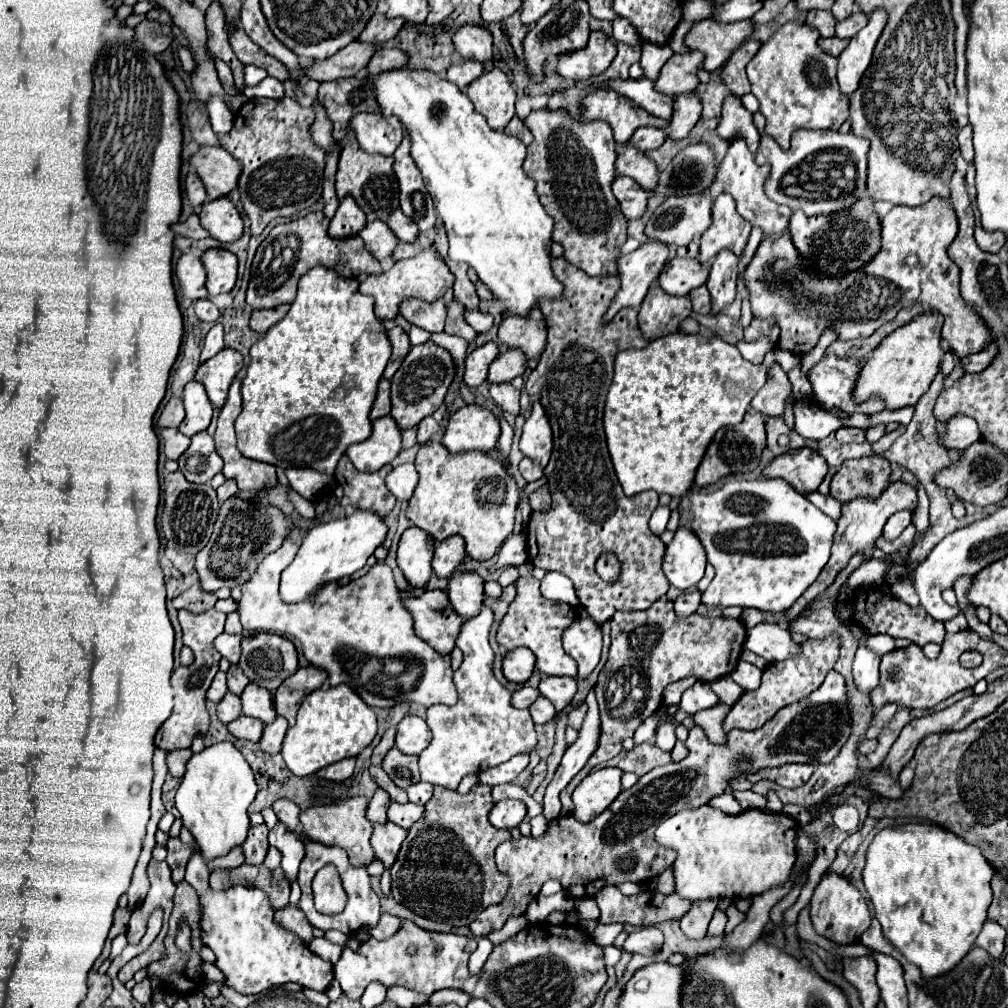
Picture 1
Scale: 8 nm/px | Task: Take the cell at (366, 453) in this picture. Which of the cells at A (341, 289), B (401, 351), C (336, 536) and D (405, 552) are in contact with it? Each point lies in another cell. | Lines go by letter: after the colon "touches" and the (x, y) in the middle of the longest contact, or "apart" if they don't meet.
A: touches (362, 440)
B: apart
C: apart
D: apart

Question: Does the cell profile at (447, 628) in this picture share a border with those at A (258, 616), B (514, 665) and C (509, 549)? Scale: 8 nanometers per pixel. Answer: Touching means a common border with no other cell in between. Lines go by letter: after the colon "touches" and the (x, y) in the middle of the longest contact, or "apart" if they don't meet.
A: touches (414, 628)
B: apart
C: apart

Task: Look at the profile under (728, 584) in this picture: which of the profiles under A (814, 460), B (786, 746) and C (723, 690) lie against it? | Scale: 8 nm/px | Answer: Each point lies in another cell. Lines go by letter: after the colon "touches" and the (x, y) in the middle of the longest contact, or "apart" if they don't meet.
A: touches (787, 482)
B: apart
C: apart

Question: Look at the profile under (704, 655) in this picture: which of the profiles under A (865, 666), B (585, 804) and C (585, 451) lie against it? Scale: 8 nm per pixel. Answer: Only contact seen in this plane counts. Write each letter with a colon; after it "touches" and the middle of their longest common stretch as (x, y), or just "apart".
A: apart
B: touches (575, 788)
C: touches (635, 609)

